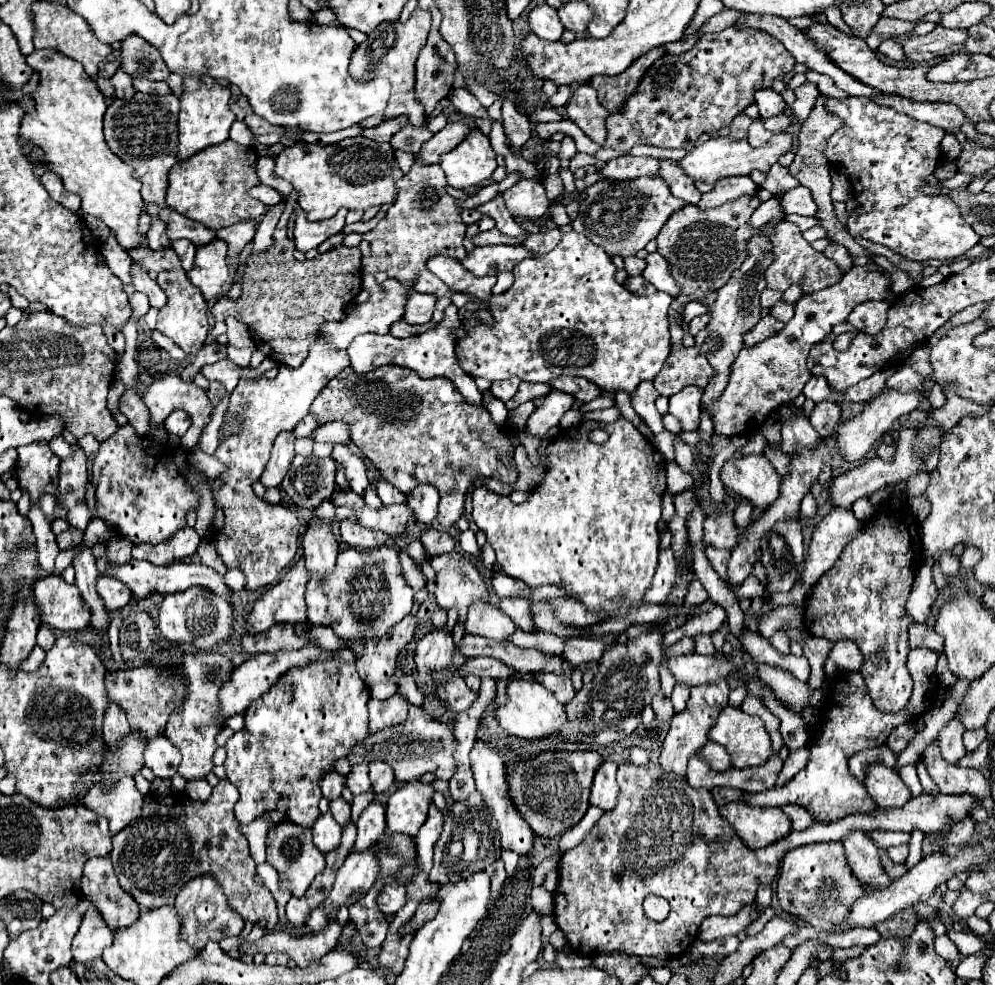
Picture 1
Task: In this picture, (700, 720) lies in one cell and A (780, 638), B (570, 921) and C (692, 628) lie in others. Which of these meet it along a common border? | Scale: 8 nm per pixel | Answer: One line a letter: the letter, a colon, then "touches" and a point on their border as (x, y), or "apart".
A: apart
B: touches (669, 771)
C: apart

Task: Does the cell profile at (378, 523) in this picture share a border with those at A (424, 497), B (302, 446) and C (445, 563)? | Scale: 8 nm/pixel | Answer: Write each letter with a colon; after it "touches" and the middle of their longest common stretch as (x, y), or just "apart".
A: touches (411, 509)
B: apart
C: apart

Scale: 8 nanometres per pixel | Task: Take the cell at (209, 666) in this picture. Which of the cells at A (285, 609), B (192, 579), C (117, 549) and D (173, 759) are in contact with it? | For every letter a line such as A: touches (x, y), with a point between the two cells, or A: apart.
A: apart
B: apart
C: apart
D: touches (178, 750)

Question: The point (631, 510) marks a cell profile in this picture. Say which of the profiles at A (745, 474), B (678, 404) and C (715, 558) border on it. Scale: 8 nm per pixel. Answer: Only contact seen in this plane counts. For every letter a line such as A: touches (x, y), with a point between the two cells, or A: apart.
A: apart
B: apart
C: apart

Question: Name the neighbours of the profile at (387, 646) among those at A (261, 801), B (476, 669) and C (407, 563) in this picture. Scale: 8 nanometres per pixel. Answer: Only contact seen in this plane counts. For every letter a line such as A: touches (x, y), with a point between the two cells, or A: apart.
A: touches (359, 674)
B: apart
C: apart

